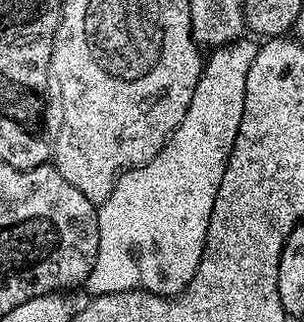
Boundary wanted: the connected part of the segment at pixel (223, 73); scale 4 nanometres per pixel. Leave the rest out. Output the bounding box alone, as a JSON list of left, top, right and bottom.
[86,38,258,297]

